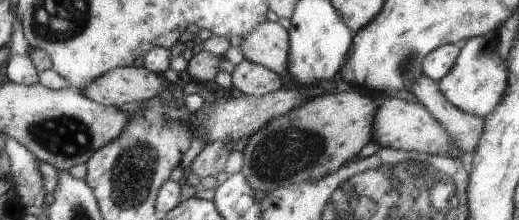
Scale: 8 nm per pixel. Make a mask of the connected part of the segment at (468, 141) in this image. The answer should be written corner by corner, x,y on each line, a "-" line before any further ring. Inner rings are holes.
422,74
411,84
410,92
446,128
450,139
461,151
472,153
477,148
486,120
454,107
439,90
438,82

